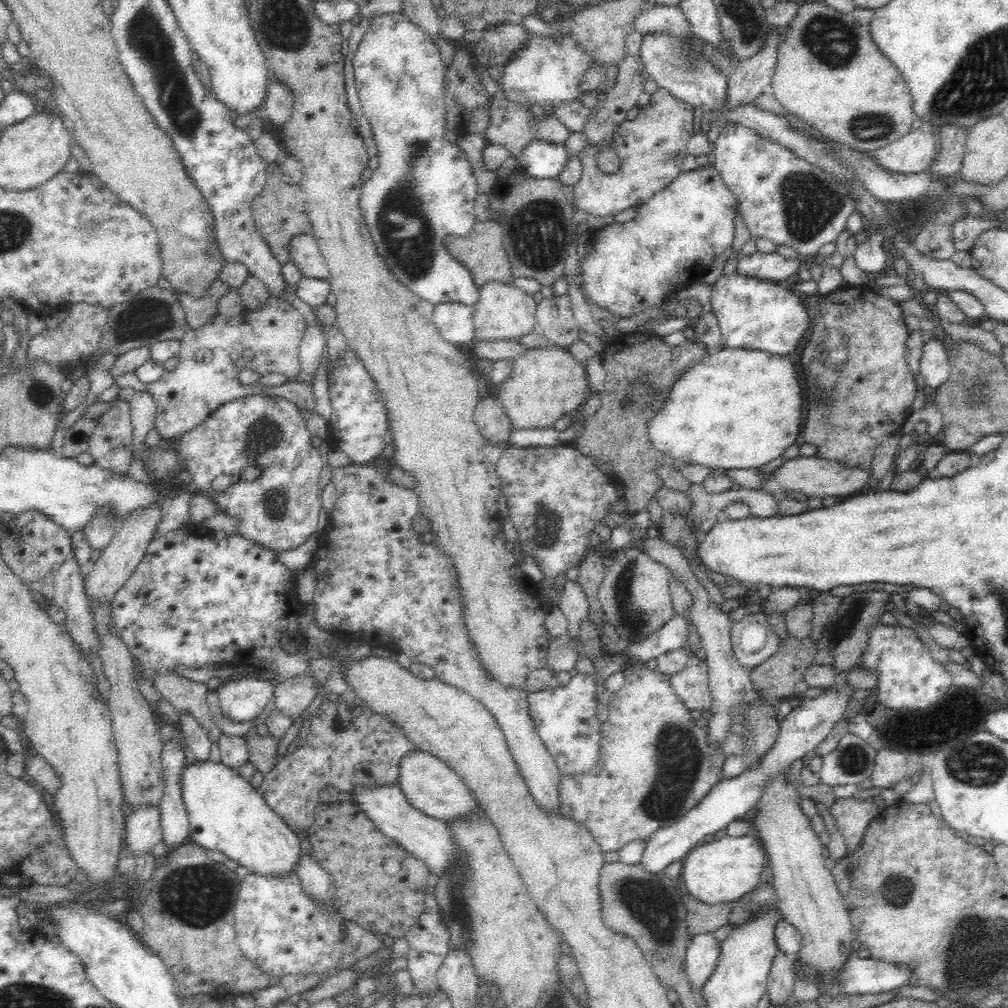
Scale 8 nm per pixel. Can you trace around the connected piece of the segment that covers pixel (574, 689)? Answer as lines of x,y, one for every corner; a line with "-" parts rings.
577,671
567,685
528,692
528,715
561,776
584,776
596,768
602,750
603,723
596,715
598,703
594,679

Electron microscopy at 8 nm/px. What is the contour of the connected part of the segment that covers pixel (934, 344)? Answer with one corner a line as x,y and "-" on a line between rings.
939,337
922,346
920,374
924,377
925,386
937,389
941,384
948,382
951,366
946,345
947,340

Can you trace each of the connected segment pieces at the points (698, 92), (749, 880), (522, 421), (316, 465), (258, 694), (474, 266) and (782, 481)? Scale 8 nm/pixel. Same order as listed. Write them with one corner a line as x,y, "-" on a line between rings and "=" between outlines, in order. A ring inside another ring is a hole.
668,34
643,35
640,50
638,58
643,63
645,76
650,76
659,88
665,88
678,100
691,104
693,108
702,106
703,112
710,112
710,110
714,110
714,108
718,108
718,106
722,106
726,102
727,78
710,61
704,61
686,41
680,41
678,37
672,37
672,35
=
755,835
724,836
707,844
701,842
682,860
679,883
686,888
682,894
689,893
691,899
708,905
736,902
756,889
766,864
766,850
=
534,348
528,349
524,356
513,361
513,369
508,378
495,387
497,402
510,420
512,431
528,429
545,429
552,427
564,415
576,416
584,406
592,390
588,387
586,368
578,363
568,348
=
261,393
248,394
242,396
242,398
236,398
236,400
230,400
228,403
221,405
215,412
211,413
204,422
200,425
196,425
192,430
184,432
178,436
178,452
185,464
187,472
192,474
193,486
195,491
202,492
206,496
210,497
219,507
222,513
233,516
239,520
239,534
244,538
263,546
264,549
270,551
289,551
295,550
300,544
304,544
314,532
316,532
316,523
318,522
318,516
320,516
320,488
318,487
318,480
320,480
322,471
322,459
320,458
320,451
318,448
312,447
311,439
313,436
310,434
310,428
304,421
304,410
298,408
294,402
285,399
281,396
272,396
-
249,464
258,465
258,471
260,476
254,478
254,480
244,480
241,478
241,470
-
220,475
227,475
231,479
231,483
224,491
217,491
212,488
212,481
=
254,674
230,678
216,688
224,717
234,722
254,720
273,698
270,681
258,680
=
490,220
476,221
467,235
448,235
443,241
450,255
459,260
471,273
477,288
482,288
488,282
510,284
513,281
512,265
503,245
503,230
500,223
=
796,457
786,459
784,462
773,470
768,476
761,479
762,486
760,490
776,497
790,496
794,492
802,492
808,497
820,496
846,496
852,494
855,490
862,488
868,483
870,469
860,469
860,467
848,467
842,463
828,459
819,459
813,457

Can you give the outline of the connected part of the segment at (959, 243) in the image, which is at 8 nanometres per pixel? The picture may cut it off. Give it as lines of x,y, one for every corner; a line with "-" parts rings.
970,216
954,220
950,224
950,235
952,235
954,250
971,251
980,232
994,227
1000,227
1000,223
996,223
996,221
984,221
984,219

